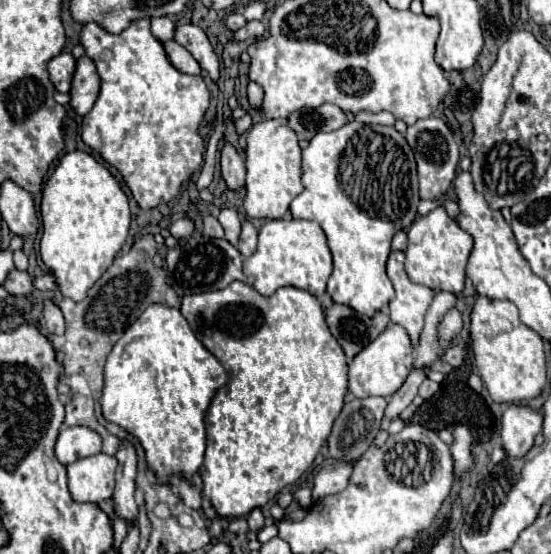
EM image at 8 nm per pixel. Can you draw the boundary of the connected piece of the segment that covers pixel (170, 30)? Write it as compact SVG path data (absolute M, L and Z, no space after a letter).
M152 18L152 34L160 40L172 40L174 38L174 22L170 18Z

